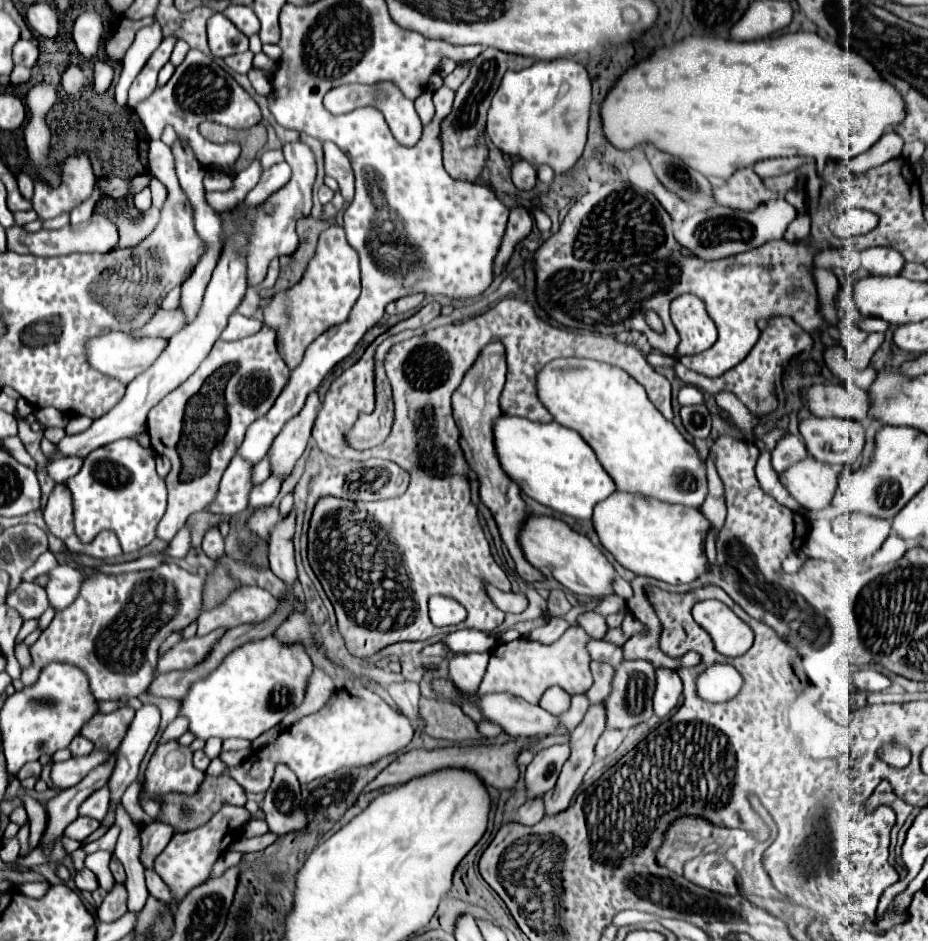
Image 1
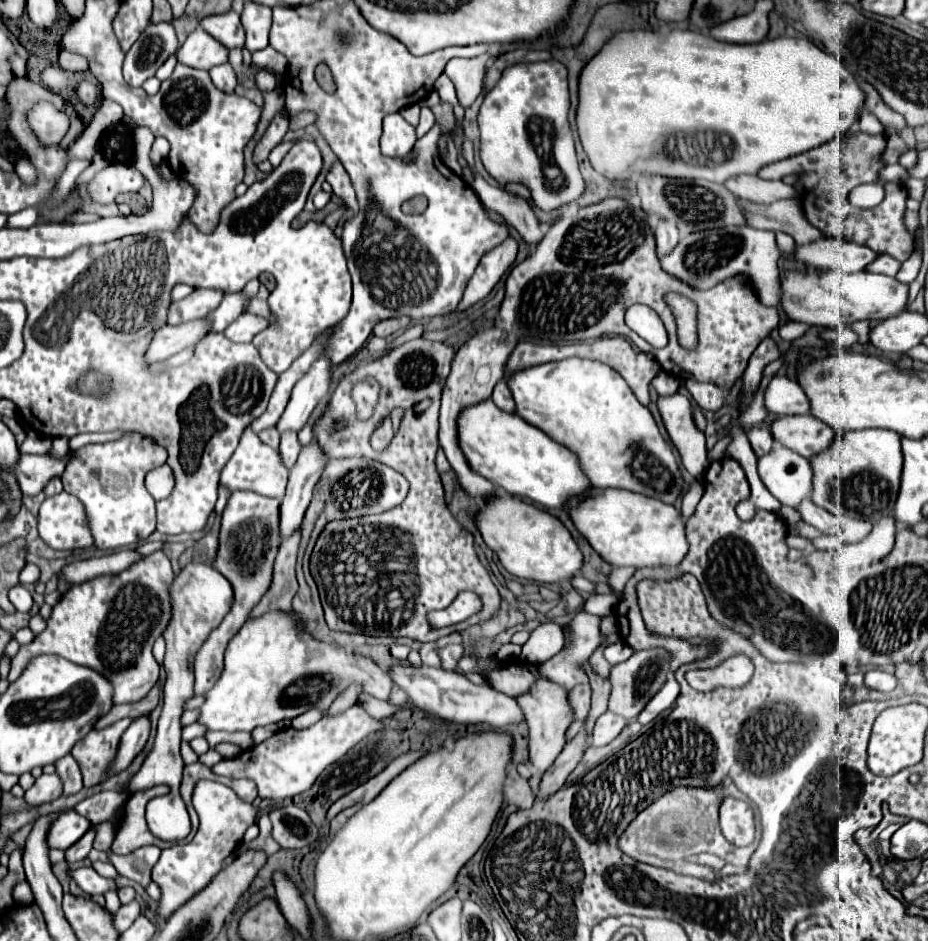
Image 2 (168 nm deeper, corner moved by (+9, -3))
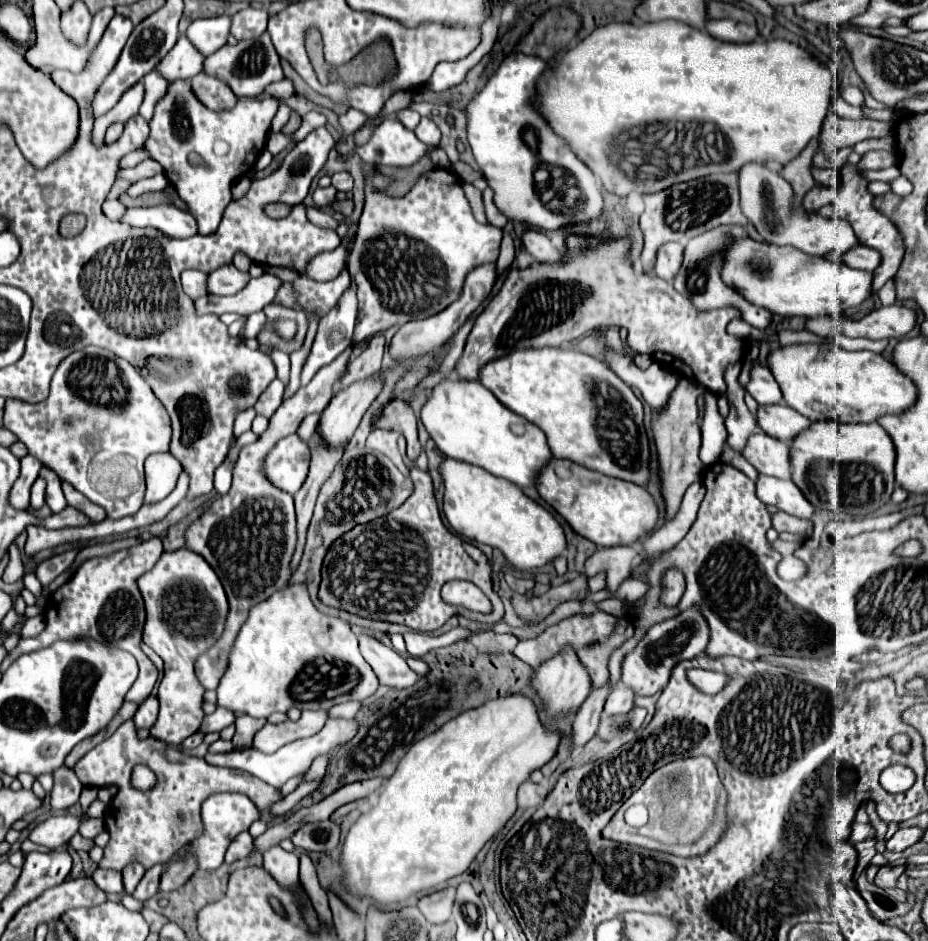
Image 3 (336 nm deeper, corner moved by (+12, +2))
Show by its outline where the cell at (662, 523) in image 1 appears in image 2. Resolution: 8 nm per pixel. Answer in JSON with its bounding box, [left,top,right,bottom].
[569,489,689,567]

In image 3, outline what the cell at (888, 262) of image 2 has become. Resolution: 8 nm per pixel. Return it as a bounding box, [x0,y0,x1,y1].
[838,246,880,272]

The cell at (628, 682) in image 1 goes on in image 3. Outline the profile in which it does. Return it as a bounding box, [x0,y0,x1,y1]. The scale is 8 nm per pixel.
[622,606,710,696]

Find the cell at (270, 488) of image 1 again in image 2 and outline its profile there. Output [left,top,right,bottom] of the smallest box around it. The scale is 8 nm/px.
[279,433,301,469]

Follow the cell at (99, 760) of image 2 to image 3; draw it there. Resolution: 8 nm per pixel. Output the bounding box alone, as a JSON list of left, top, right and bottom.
[74,720,284,870]

